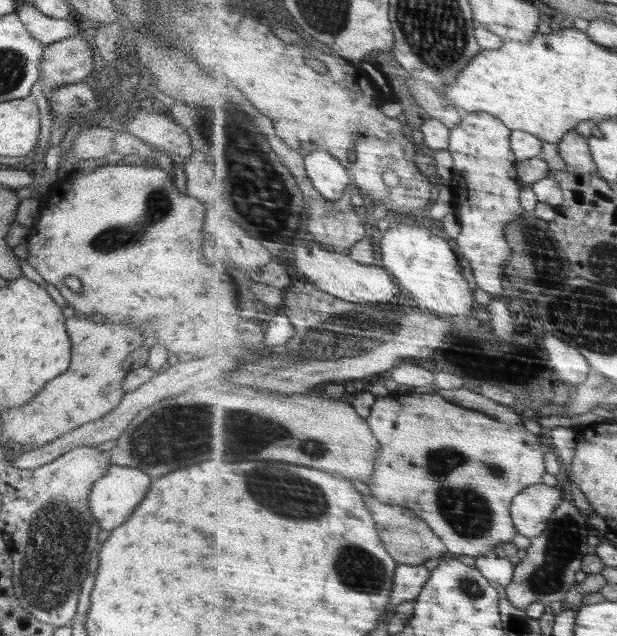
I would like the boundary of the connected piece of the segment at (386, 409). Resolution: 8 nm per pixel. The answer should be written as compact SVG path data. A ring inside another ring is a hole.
M434 388L430 389L428 393L418 394L413 392L401 394L399 398L381 397L375 403L368 420L371 422L372 428L375 426L375 436L379 439L382 449L379 451L375 476L369 479L369 487L375 497L386 503L401 504L401 506L407 506L407 508L415 510L415 514L424 520L428 526L431 526L431 529L442 538L443 543L450 548L450 552L459 556L469 555L479 558L479 556L483 556L489 552L495 552L495 547L498 544L514 543L514 538L519 534L512 518L515 497L519 496L519 493L522 493L523 490L537 483L542 483L543 478L545 478L545 472L547 472L545 445L543 442L539 442L537 435L525 426L509 424L509 422L505 421L501 422L499 419L495 420L491 415L485 418L485 413L479 412L479 410L469 410L469 408L451 404L450 400L447 402L441 396L441 393L435 391Z

